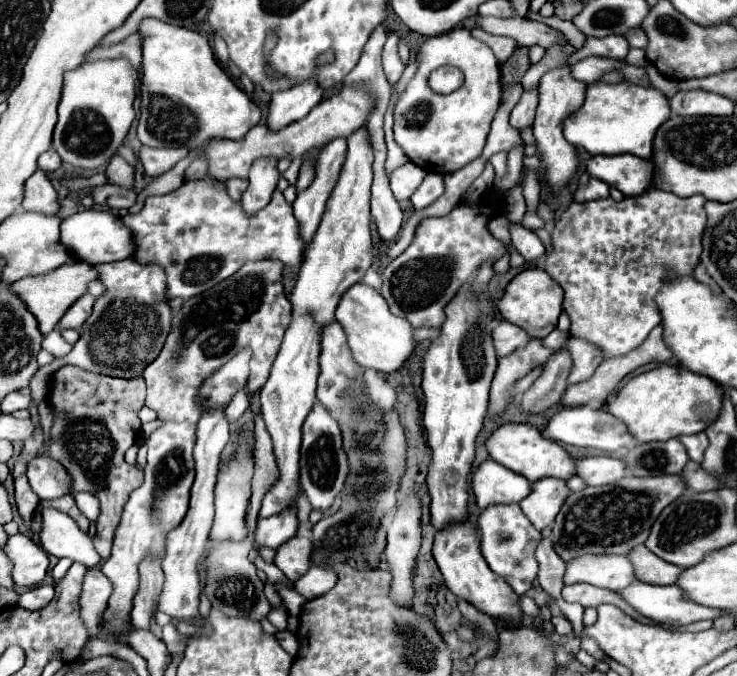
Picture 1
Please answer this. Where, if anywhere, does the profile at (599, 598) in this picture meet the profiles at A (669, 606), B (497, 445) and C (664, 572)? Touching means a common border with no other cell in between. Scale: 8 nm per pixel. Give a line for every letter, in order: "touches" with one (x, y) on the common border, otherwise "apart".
A: touches (633, 608)
B: apart
C: apart

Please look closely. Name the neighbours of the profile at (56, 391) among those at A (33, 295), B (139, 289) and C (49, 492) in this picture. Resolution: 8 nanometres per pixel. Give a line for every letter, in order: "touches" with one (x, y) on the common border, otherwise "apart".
A: apart
B: touches (100, 373)
C: touches (64, 468)

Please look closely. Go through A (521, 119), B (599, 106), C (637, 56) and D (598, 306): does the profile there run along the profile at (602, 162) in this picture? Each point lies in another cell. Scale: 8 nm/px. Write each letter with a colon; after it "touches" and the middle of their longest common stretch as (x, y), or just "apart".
A: apart
B: touches (622, 153)
C: apart
D: touches (640, 193)

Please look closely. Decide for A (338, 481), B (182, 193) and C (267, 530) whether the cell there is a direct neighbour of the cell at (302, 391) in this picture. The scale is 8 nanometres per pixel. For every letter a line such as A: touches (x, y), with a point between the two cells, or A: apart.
A: touches (300, 447)
B: touches (298, 271)
C: touches (277, 512)

